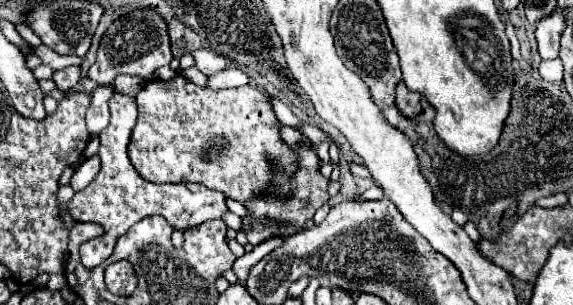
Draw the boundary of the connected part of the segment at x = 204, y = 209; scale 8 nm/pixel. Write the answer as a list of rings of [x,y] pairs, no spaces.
[[[116,92],[110,98],[110,114],[112,114],[110,124],[100,132],[100,160],[102,160],[100,174],[84,190],[76,192],[72,202],[68,204],[68,210],[75,221],[95,222],[104,226],[104,234],[100,238],[88,240],[80,248],[80,258],[86,268],[102,264],[112,254],[118,236],[126,234],[138,220],[142,220],[146,216],[154,216],[154,214],[164,216],[174,230],[184,232],[186,228],[194,228],[198,224],[204,224],[206,220],[222,218],[224,214],[230,212],[226,206],[226,196],[218,190],[204,188],[202,184],[152,184],[152,182],[146,182],[134,170],[134,166],[128,160],[128,152],[126,152],[130,132],[136,124],[136,116],[138,116],[134,98]]]

